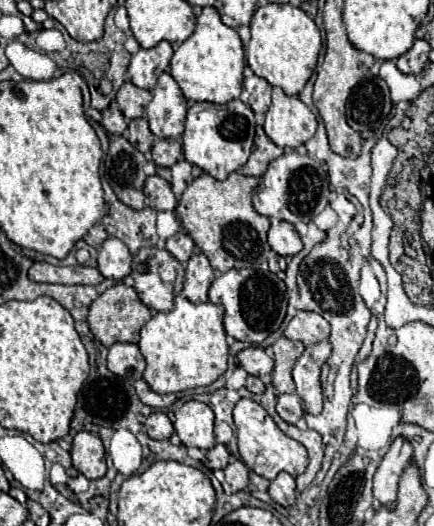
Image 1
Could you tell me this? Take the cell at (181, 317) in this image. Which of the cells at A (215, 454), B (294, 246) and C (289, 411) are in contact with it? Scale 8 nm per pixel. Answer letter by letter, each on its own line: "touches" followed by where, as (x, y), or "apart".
A: apart
B: apart
C: apart

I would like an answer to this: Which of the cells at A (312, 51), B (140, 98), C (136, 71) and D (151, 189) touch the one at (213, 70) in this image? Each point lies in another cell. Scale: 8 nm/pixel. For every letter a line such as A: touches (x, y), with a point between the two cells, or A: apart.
A: touches (244, 56)
B: apart
C: touches (169, 60)
D: apart

